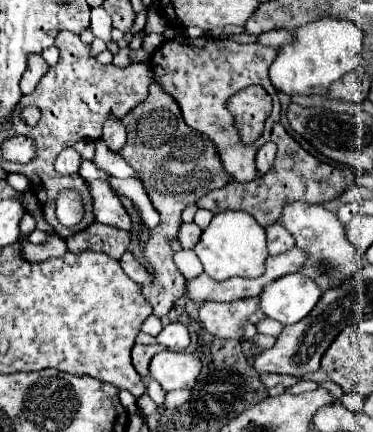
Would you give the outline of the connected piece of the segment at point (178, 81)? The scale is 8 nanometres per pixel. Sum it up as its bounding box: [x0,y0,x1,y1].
[150,36,280,182]

